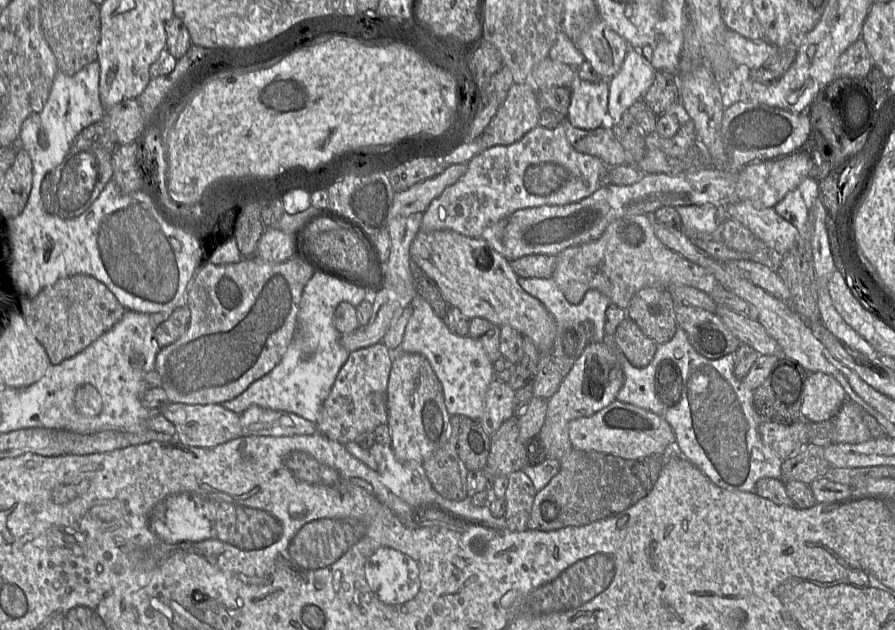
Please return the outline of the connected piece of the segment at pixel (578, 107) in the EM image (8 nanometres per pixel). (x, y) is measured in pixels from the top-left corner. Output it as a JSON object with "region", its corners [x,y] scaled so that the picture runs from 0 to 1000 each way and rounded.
{"region":[[[642,117],[632,190],[644,203],[666,205],[678,194],[680,125],[668,130],[648,127]]]}

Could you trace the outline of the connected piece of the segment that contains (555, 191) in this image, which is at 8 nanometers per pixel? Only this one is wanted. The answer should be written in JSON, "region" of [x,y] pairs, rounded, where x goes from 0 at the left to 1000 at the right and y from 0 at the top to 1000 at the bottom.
{"region":[[[601,198],[580,224],[570,230],[547,233],[533,244],[522,260],[520,276],[497,298],[473,337],[470,367],[505,365],[520,375],[536,376],[544,359],[577,333],[649,319],[668,302],[672,297],[670,281],[680,275],[680,265],[672,252],[646,241],[638,232],[629,198],[619,205]]]}

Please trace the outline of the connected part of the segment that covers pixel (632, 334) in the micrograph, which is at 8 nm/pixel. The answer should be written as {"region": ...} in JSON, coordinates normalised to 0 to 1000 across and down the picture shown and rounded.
{"region":[[[698,503],[691,516],[686,535],[692,559],[712,584],[722,583],[728,573],[735,551],[703,503]]]}

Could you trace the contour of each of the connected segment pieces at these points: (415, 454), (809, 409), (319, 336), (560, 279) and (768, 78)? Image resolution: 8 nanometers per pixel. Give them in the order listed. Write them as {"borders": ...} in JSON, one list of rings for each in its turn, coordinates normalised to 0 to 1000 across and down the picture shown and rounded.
{"borders":[[[[437,557],[439,570],[432,613],[437,711],[446,732],[472,733],[501,700],[503,659],[497,646],[494,610],[473,563]]],[[[904,592],[897,616],[896,660],[906,670],[930,665],[945,633],[942,614],[931,597]]],[[[352,432],[339,459],[332,517],[313,575],[296,597],[283,606],[270,625],[246,643],[269,657],[280,644],[328,656],[354,671],[361,637],[368,627],[377,594],[390,559],[380,546],[381,529],[374,521],[372,498],[377,484],[389,479],[399,487],[409,460],[375,441]]],[[[724,340],[701,341],[683,352],[668,379],[622,403],[617,441],[631,473],[645,483],[657,460],[665,459],[699,492],[707,468],[718,457],[765,452],[792,467],[802,451],[798,437],[744,392],[732,373],[732,354]]],[[[894,63],[878,75],[868,75],[868,84],[850,106],[840,110],[837,124],[848,132],[863,132],[870,127],[888,95],[893,73]]]]}

